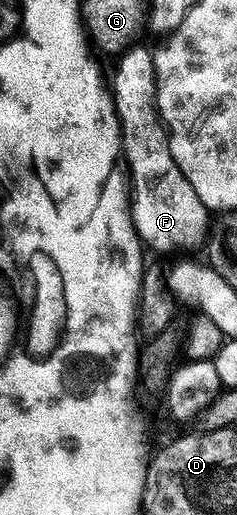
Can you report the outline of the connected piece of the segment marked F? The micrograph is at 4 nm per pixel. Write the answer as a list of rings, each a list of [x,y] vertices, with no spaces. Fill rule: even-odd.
[[[132,47],[118,58],[119,66],[115,69],[115,85],[113,96],[115,109],[119,112],[119,125],[123,128],[123,152],[126,168],[129,170],[129,204],[131,217],[135,220],[135,230],[139,239],[148,250],[156,249],[159,253],[175,253],[178,249],[195,249],[204,244],[209,236],[209,210],[201,199],[197,199],[197,191],[181,175],[181,167],[171,154],[171,139],[163,118],[159,116],[159,108],[155,105],[155,58],[152,50]]]

